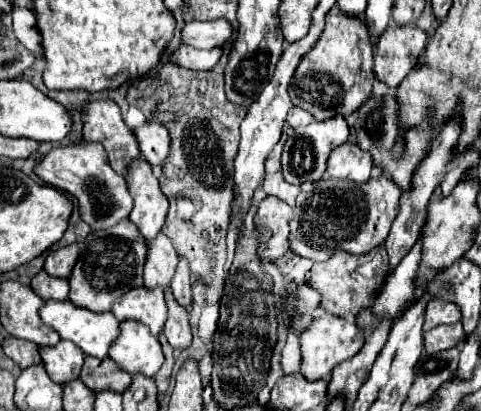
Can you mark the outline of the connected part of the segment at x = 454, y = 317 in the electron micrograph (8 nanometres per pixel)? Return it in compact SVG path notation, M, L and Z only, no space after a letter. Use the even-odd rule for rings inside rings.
M431 300L425 306L425 324L423 324L423 332L433 330L439 324L455 324L461 320L461 312L459 306L453 302L445 302L445 300Z

